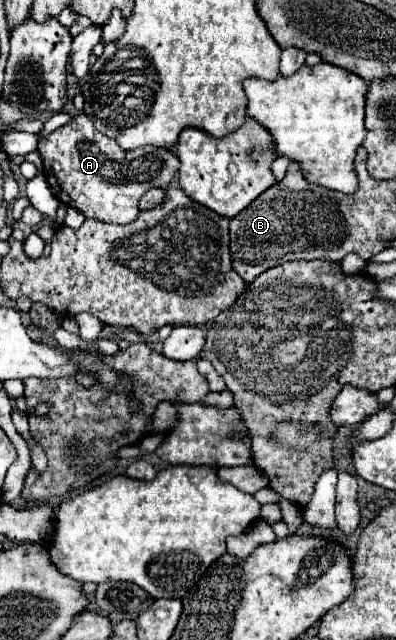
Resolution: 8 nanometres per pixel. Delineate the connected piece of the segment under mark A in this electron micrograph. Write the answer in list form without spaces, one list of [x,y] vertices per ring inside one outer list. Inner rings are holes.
[[[76,115],[64,127],[58,127],[38,143],[44,161],[44,175],[56,199],[76,207],[88,219],[126,225],[140,213],[138,201],[152,187],[168,187],[178,173],[180,159],[172,149],[154,145],[124,151],[114,139],[102,135],[86,115]]]

